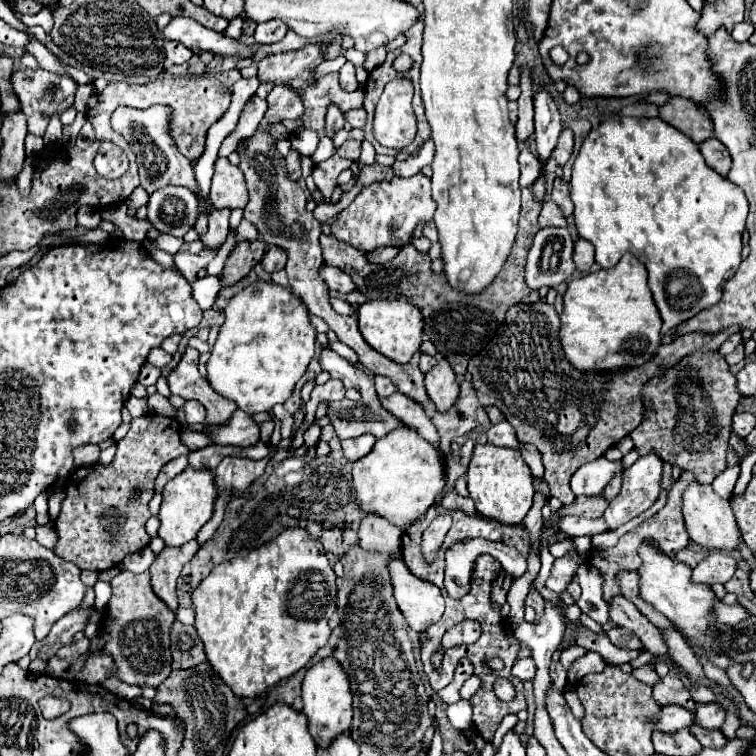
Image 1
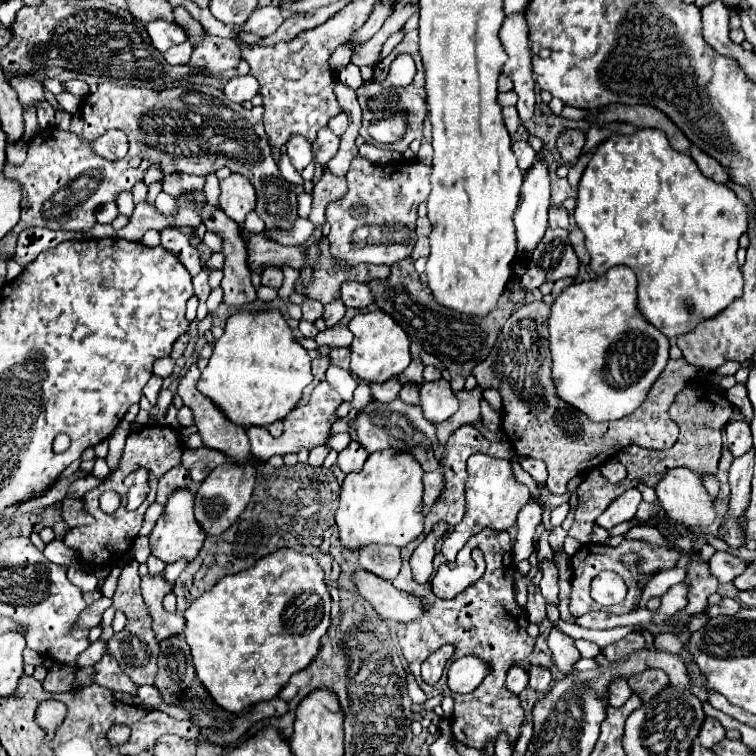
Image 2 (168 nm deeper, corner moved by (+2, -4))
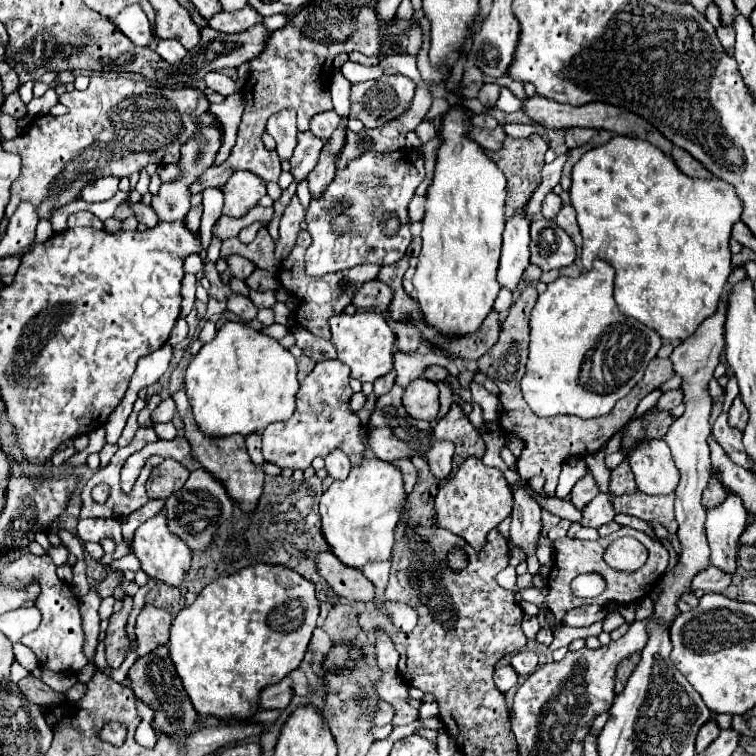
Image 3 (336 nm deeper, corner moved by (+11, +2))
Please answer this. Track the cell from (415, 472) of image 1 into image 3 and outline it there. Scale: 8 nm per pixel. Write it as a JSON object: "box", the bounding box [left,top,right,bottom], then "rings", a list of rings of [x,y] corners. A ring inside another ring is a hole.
{"box":[320,458,406,568],"rings":[[[364,458],[360,466],[354,466],[350,476],[342,482],[332,482],[332,486],[320,498],[320,520],[322,534],[332,548],[330,552],[346,566],[362,568],[368,562],[384,562],[390,558],[394,546],[394,528],[400,522],[400,514],[406,502],[406,492],[402,486],[402,474],[390,462],[378,458]]]}

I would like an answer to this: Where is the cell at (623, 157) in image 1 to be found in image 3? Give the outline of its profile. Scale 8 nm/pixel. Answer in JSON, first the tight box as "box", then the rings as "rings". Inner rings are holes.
{"box":[570,136,740,340],"rings":[[[614,136],[608,144],[596,146],[592,150],[588,150],[576,164],[572,170],[572,188],[570,188],[570,202],[578,214],[578,224],[580,224],[580,232],[584,236],[584,244],[582,244],[582,266],[586,270],[590,270],[592,260],[594,258],[602,258],[604,262],[608,262],[610,266],[614,266],[616,270],[616,282],[614,282],[614,300],[618,304],[618,310],[630,318],[636,318],[638,322],[642,322],[644,326],[652,328],[658,332],[660,338],[664,340],[686,340],[690,338],[696,328],[716,312],[718,308],[718,300],[724,294],[724,286],[728,282],[730,276],[730,248],[728,248],[728,240],[730,240],[730,230],[732,224],[736,220],[740,220],[740,200],[736,198],[736,192],[732,190],[732,186],[728,186],[724,180],[712,178],[712,180],[694,180],[688,178],[686,174],[680,174],[680,170],[676,168],[676,164],[672,162],[670,156],[666,156],[664,152],[660,152],[656,146],[652,146],[646,140],[636,140],[630,136]]]}

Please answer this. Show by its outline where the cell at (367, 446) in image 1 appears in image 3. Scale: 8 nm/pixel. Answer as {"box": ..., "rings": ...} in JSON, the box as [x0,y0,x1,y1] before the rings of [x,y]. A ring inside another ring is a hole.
{"box":[326,450,350,480],"rings":[[[334,450],[328,458],[326,458],[326,470],[328,474],[334,478],[334,480],[342,480],[342,478],[348,478],[350,474],[350,460],[344,452],[340,450]]]}

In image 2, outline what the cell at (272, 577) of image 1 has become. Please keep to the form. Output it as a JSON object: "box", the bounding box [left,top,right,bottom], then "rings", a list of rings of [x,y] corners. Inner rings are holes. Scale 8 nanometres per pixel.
{"box":[183,548,331,714],"rings":[[[291,548],[257,560],[257,564],[245,572],[223,576],[185,610],[187,626],[183,636],[191,648],[197,678],[205,684],[215,702],[233,714],[241,712],[245,706],[275,698],[287,680],[309,666],[319,652],[319,638],[329,628],[329,608],[331,596],[319,562]]]}

